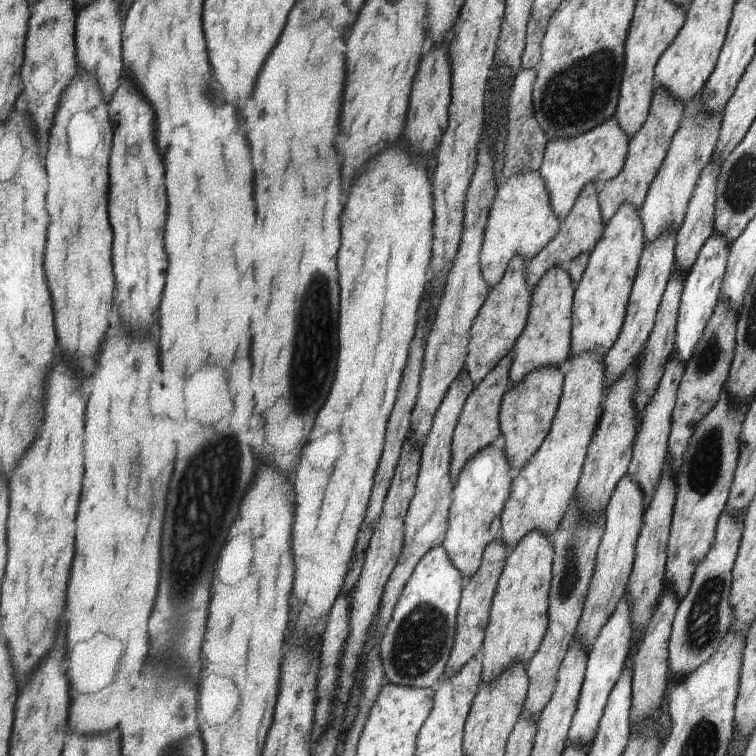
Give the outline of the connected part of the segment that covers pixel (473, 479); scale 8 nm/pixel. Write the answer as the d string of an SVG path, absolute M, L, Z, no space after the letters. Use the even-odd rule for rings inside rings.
M496 443L480 450L461 469L459 482L453 491L449 528L443 546L453 564L461 570L464 580L476 573L480 566L481 552L501 536L500 513L503 512L505 501L511 492L510 469L511 464L507 456Z

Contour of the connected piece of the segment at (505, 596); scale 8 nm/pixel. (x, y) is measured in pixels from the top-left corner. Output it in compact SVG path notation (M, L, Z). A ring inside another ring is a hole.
M539 532L525 534L520 544L507 553L499 584L492 598L484 645L481 646L483 672L480 684L495 682L511 665L526 664L544 638L547 628L548 590L553 549L549 538Z

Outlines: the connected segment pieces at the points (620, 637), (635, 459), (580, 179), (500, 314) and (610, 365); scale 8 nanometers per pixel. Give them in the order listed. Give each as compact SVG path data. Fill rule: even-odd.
M621 596L615 610L609 615L607 622L599 630L599 634L595 636L593 646L591 646L591 650L586 656L583 682L581 682L581 690L577 694L577 708L575 708L573 718L571 718L569 724L567 740L565 740L566 746L589 747L593 742L597 722L599 722L599 718L603 714L603 708L607 704L607 697L613 685L617 682L617 678L619 678L625 658L629 655L629 638L631 638L629 634L631 634L629 603Z
M669 357L665 366L663 366L663 374L655 388L655 394L651 396L651 400L647 402L647 406L641 410L641 422L639 422L636 430L635 440L632 446L632 454L625 470L625 475L633 479L633 484L639 486L641 490L641 498L643 498L643 512L647 508L647 504L651 502L653 490L659 482L661 476L661 468L663 468L664 458L667 449L666 442L671 428L670 416L675 402L675 394L677 392L679 381L681 380L684 366L677 358Z
M611 116L609 120L583 132L583 134L577 134L573 138L546 142L538 171L543 184L545 184L547 200L549 200L549 206L553 210L557 222L561 222L567 216L579 191L585 184L591 182L591 184L600 186L621 172L627 154L628 139L625 132L617 126L615 118Z
M513 257L504 270L500 282L488 290L487 300L481 305L475 320L472 322L468 338L468 352L464 362L464 370L472 379L473 386L477 386L489 372L505 356L511 354L517 337L523 332L529 312L530 293L525 282L524 258Z
M665 232L653 242L647 242L640 254L636 273L630 288L629 299L625 306L625 316L617 340L610 346L605 356L601 359L603 363L603 394L607 394L607 388L615 382L629 368L633 367L640 355L649 333L659 306L665 285L673 269L673 250L675 248L677 232Z

